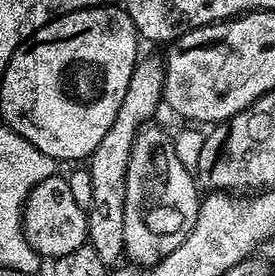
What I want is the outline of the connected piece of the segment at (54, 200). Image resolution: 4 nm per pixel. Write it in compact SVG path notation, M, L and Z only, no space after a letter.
M57 174L38 182L30 190L24 203L24 233L42 258L55 258L78 250L78 246L88 243L88 213L70 195L70 186L63 175Z

